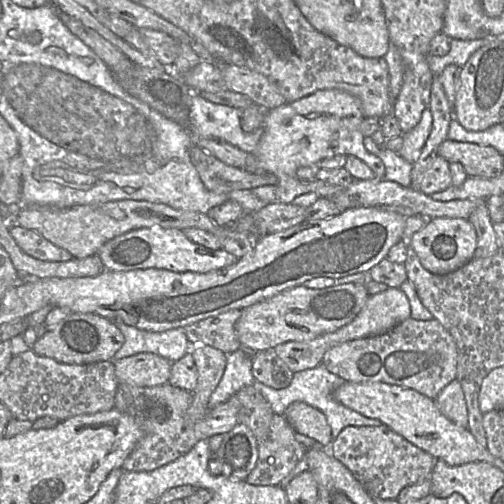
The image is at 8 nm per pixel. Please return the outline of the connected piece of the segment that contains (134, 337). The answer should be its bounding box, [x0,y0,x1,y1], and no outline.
[113,322,192,363]

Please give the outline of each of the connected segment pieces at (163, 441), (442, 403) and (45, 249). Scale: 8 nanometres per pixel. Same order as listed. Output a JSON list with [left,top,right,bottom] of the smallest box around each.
[[114,383,241,471],[434,379,468,428],[9,224,73,261]]

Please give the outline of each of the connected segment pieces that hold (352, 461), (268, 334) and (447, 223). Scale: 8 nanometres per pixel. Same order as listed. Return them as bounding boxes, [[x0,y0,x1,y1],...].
[[329,426,437,500],[235,282,368,353],[408,218,477,275]]

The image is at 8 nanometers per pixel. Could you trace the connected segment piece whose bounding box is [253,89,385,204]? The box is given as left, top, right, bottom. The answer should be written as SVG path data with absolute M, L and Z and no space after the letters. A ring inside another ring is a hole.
M339 89L318 90L301 99L295 100L290 103L287 102L284 105L281 105L277 108L267 111L265 114L264 123L263 123L264 134L261 137L255 151L253 153L253 156L256 158L257 162L258 162L258 168L261 171L272 173L277 177L276 202L290 204L290 203L292 203L294 198L296 198L297 196L299 196L301 194L305 194L305 193L303 193L303 183L305 183L307 181L302 181L297 177L296 172L297 172L298 168L304 167L304 166L315 167L320 161L322 161L324 159L332 158L336 155L347 155L347 156L351 155L351 156L357 157L358 159L362 160L366 165L368 165L372 169L372 171L375 173L376 178L383 179L384 174L385 174L385 166L384 166L383 161L378 156L370 153L363 145L364 136L361 132L361 124L362 124L364 118L365 118L365 116L363 115L360 101L355 96L351 95L350 93L343 91L343 90L339 90Z

